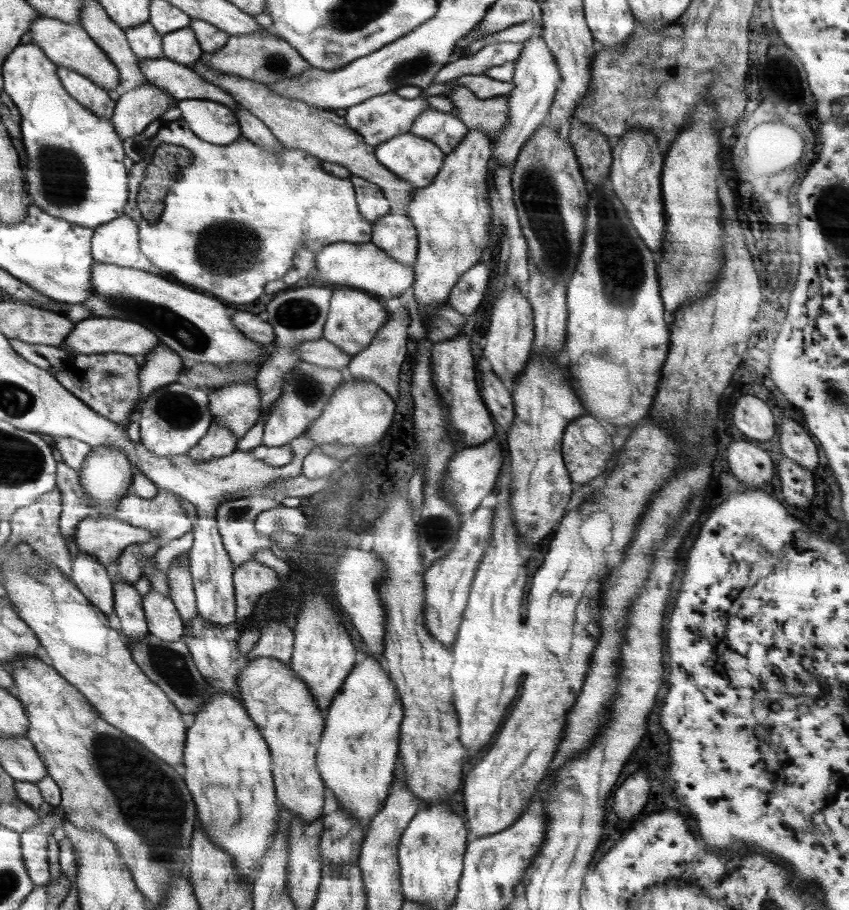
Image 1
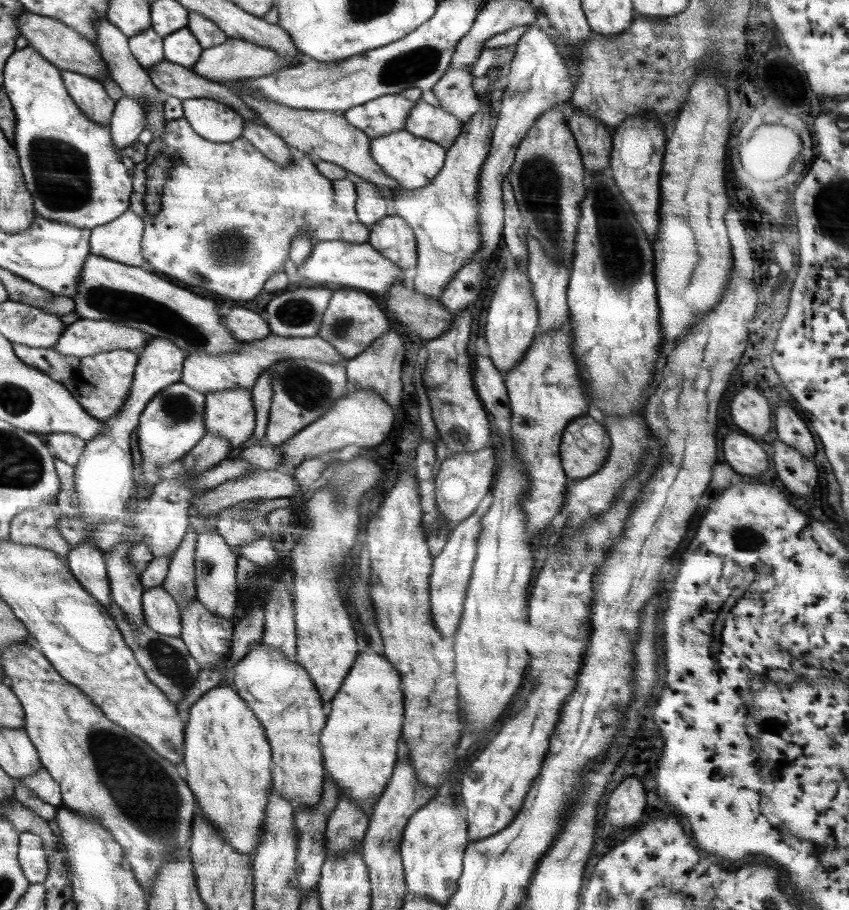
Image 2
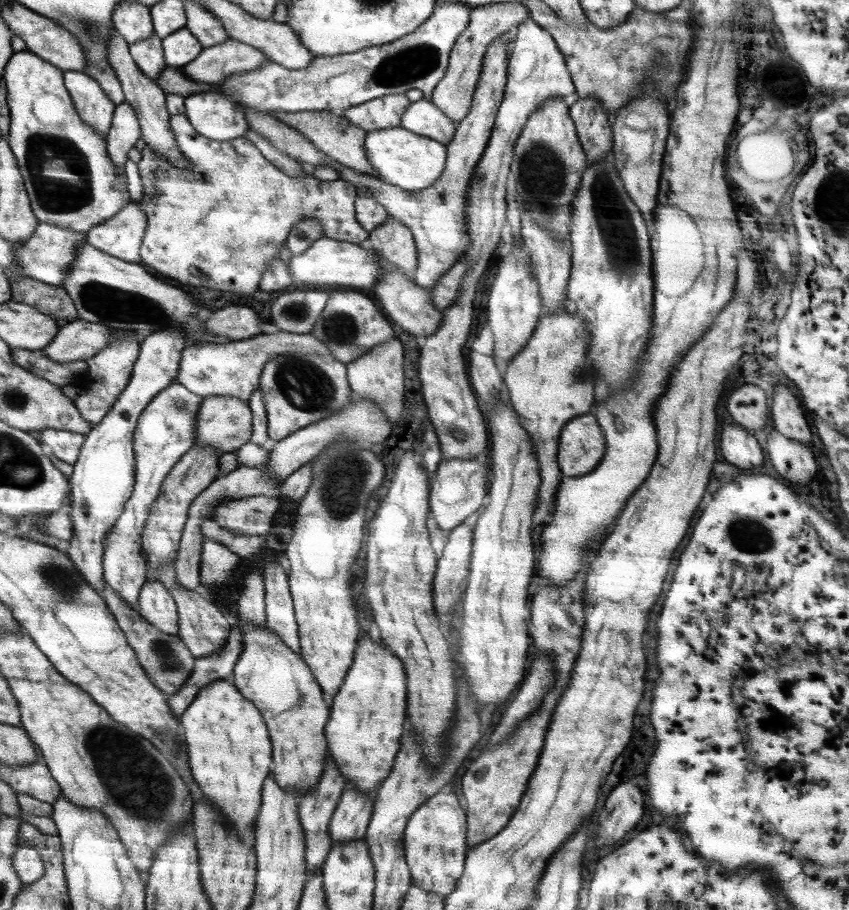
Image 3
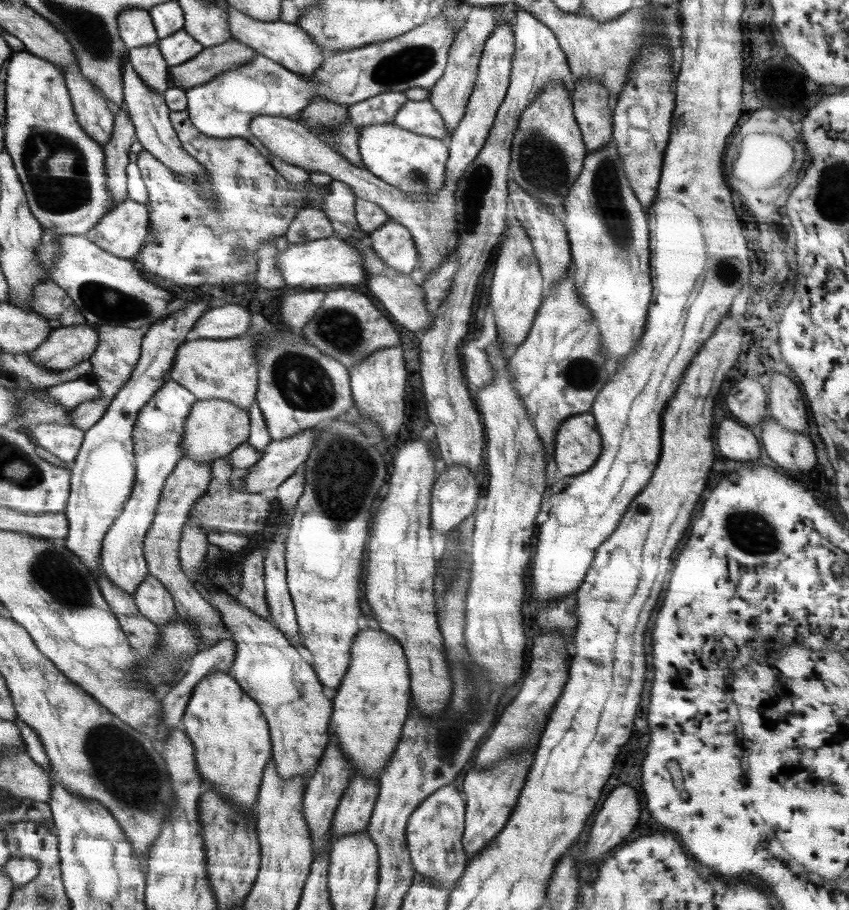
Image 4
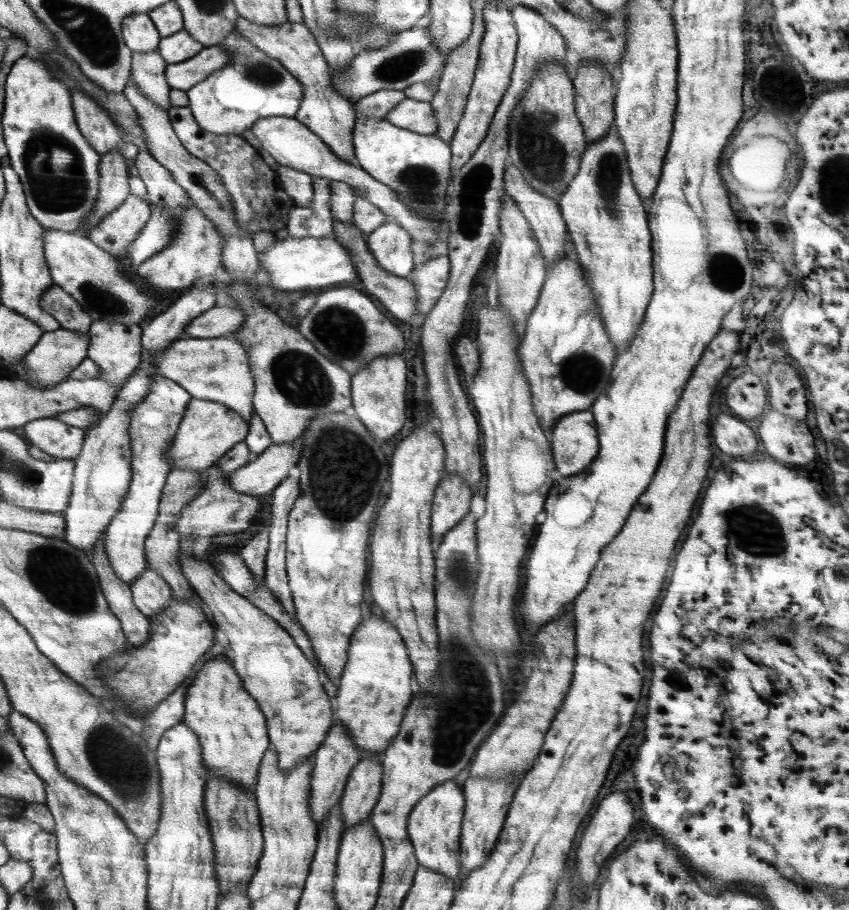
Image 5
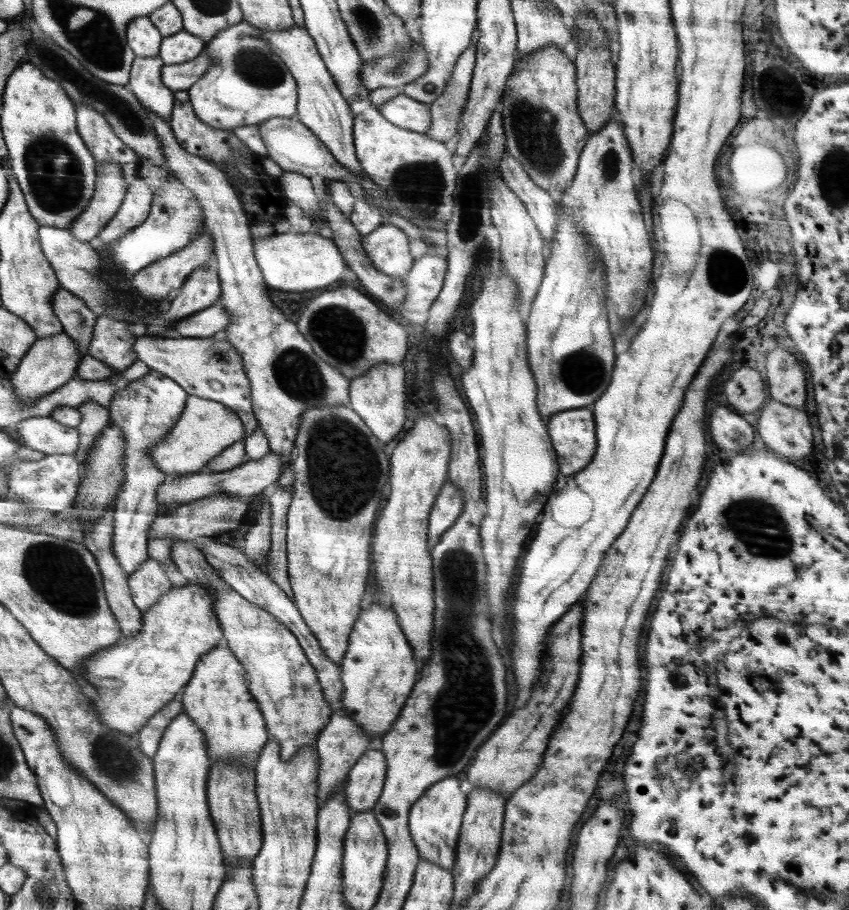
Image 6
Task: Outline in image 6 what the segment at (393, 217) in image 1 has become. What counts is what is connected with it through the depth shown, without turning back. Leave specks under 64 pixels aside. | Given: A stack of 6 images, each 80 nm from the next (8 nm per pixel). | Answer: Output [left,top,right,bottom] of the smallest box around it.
[361,224,415,279]

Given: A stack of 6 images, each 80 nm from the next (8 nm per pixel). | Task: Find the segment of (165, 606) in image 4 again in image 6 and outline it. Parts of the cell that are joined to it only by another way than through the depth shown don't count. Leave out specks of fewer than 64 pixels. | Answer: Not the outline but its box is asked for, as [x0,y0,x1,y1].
[127,558,173,613]

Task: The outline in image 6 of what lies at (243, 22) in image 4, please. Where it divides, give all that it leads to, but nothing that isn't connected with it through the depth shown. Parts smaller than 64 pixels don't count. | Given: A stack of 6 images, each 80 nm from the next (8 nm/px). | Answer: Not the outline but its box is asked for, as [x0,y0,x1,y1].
[261,24,364,175]

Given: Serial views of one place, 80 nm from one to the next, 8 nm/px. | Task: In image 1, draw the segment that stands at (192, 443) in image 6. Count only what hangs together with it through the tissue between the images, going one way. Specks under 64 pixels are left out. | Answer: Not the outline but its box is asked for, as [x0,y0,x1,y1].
[209,381,263,440]

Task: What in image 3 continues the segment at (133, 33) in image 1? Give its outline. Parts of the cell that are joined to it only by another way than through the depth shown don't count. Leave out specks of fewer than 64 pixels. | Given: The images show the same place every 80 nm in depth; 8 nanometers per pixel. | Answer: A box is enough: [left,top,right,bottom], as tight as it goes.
[129,34,167,82]

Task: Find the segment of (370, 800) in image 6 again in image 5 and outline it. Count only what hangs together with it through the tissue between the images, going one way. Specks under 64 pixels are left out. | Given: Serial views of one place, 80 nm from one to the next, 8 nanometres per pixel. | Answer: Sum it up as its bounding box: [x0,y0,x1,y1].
[339,754,383,829]

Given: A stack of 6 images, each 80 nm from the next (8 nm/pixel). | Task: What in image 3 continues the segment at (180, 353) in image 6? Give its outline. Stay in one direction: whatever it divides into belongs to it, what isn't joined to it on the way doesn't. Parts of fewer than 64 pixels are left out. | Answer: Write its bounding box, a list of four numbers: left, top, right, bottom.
[175,331,331,401]

